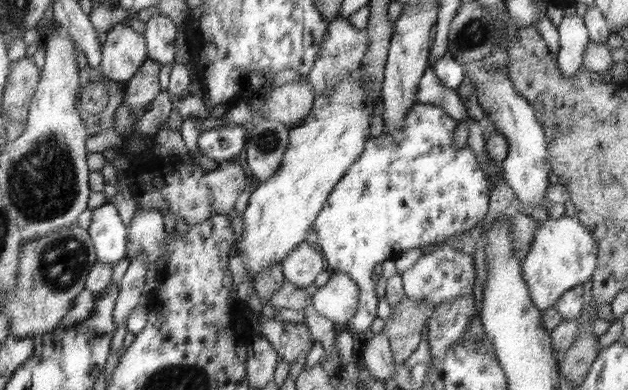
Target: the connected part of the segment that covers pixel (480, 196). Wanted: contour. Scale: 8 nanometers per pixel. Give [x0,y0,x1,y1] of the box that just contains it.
[313,103,492,333]

